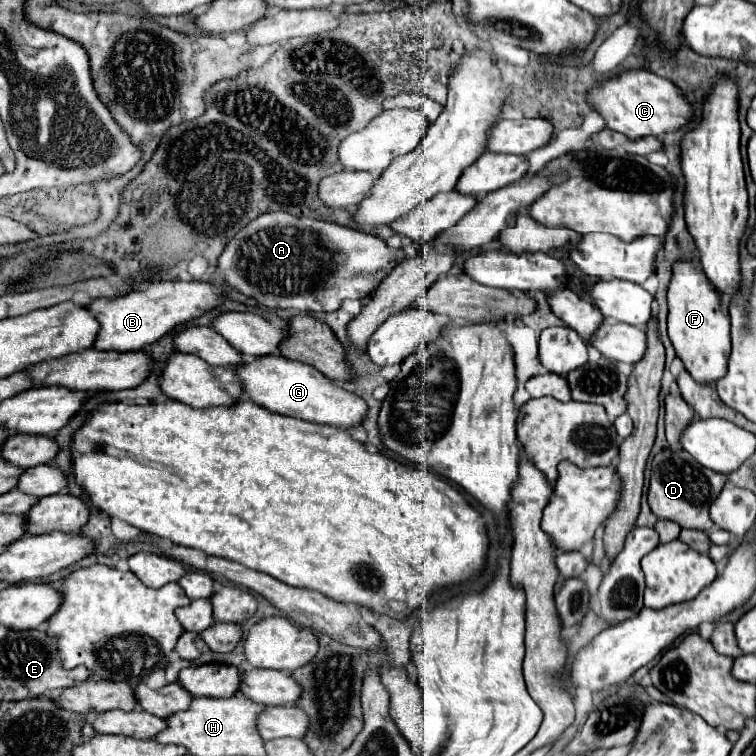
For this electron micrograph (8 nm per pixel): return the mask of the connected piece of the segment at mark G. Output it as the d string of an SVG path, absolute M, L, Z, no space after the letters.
M266 355L252 363L244 363L244 367L236 367L236 371L240 373L240 379L244 379L246 397L280 415L304 419L318 425L350 429L362 425L368 413L368 405L364 399L300 361L288 361L280 355Z

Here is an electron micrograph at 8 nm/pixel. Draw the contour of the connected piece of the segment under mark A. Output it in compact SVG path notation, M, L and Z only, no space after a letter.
M264 213L260 219L248 223L236 237L226 245L224 253L218 261L218 271L224 275L228 287L260 301L266 307L280 307L280 309L296 309L296 311L338 311L344 299L358 299L362 301L372 291L376 291L376 283L384 279L392 269L404 259L404 249L392 249L376 235L356 231L338 223L310 219L310 217L296 217L288 213Z

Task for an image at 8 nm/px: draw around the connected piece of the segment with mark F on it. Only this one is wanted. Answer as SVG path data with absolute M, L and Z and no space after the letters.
M676 263L674 275L668 287L668 335L676 357L682 359L686 371L696 383L714 385L728 371L730 355L730 317L722 307L718 291L702 275L696 263Z

